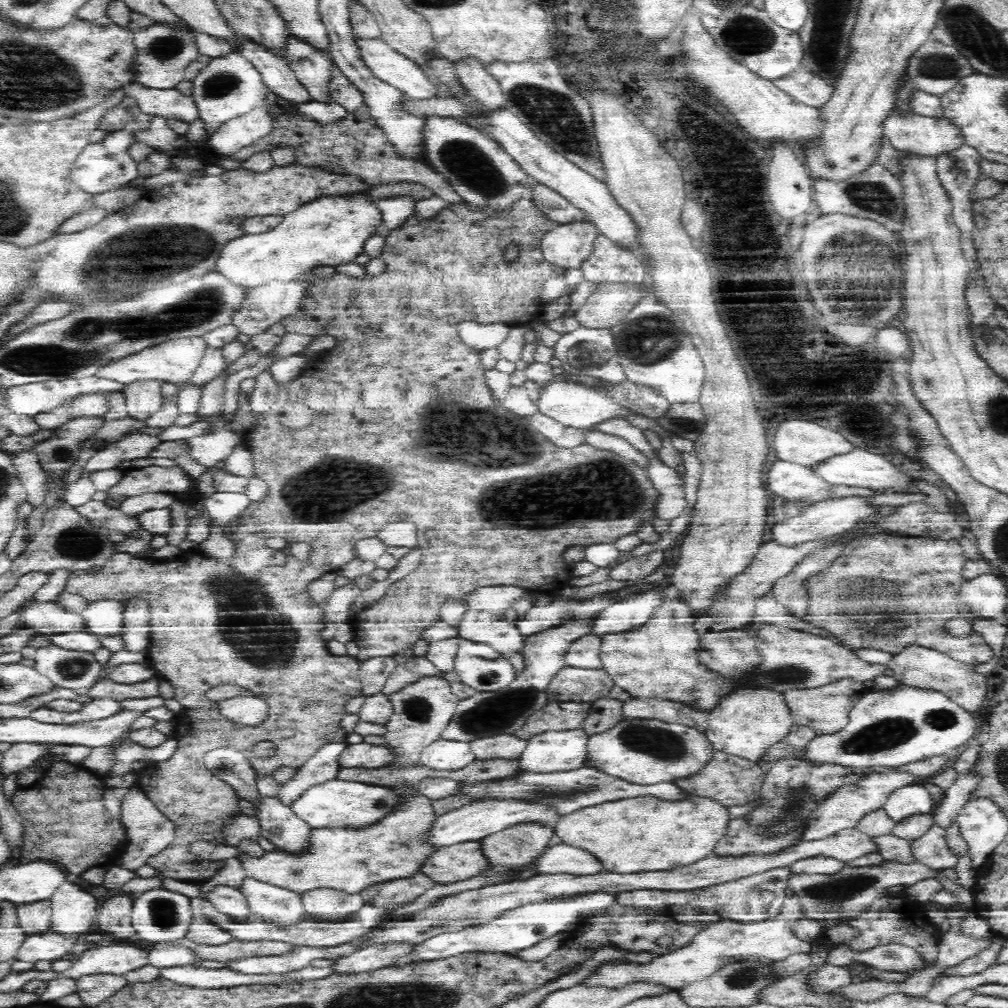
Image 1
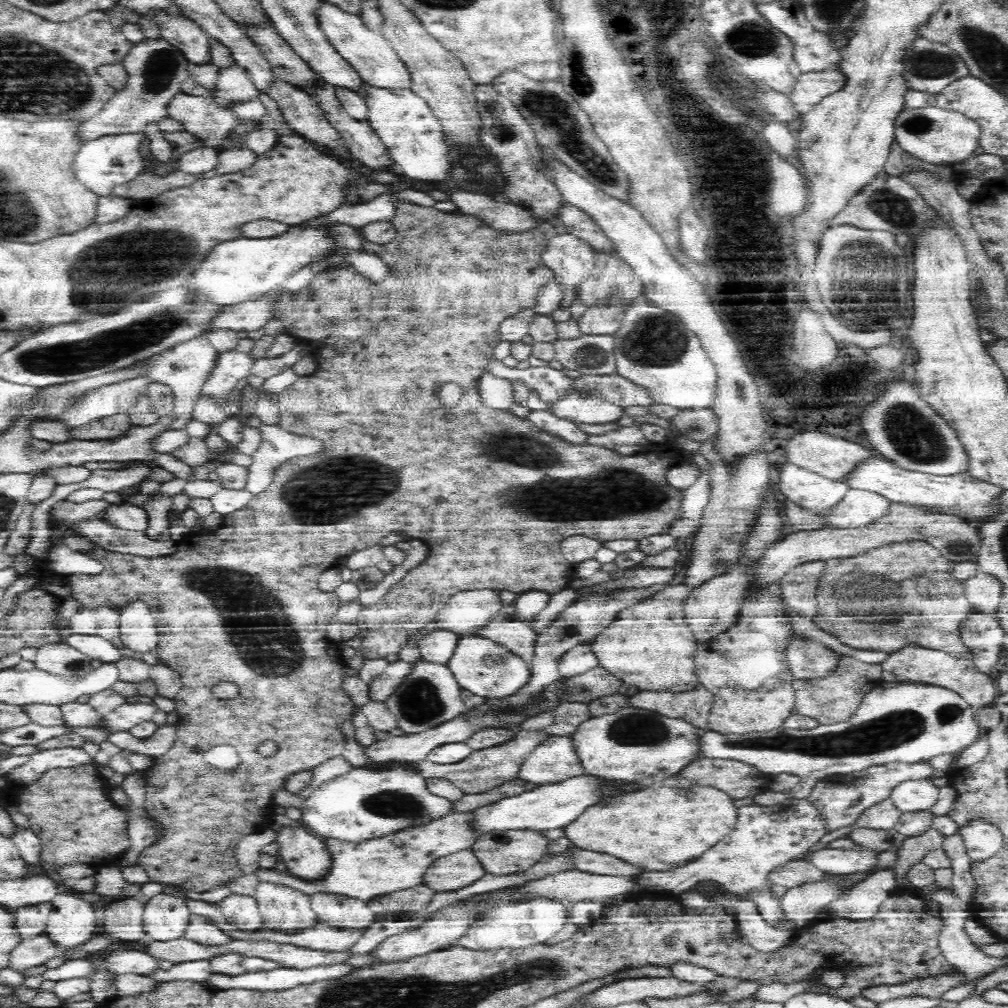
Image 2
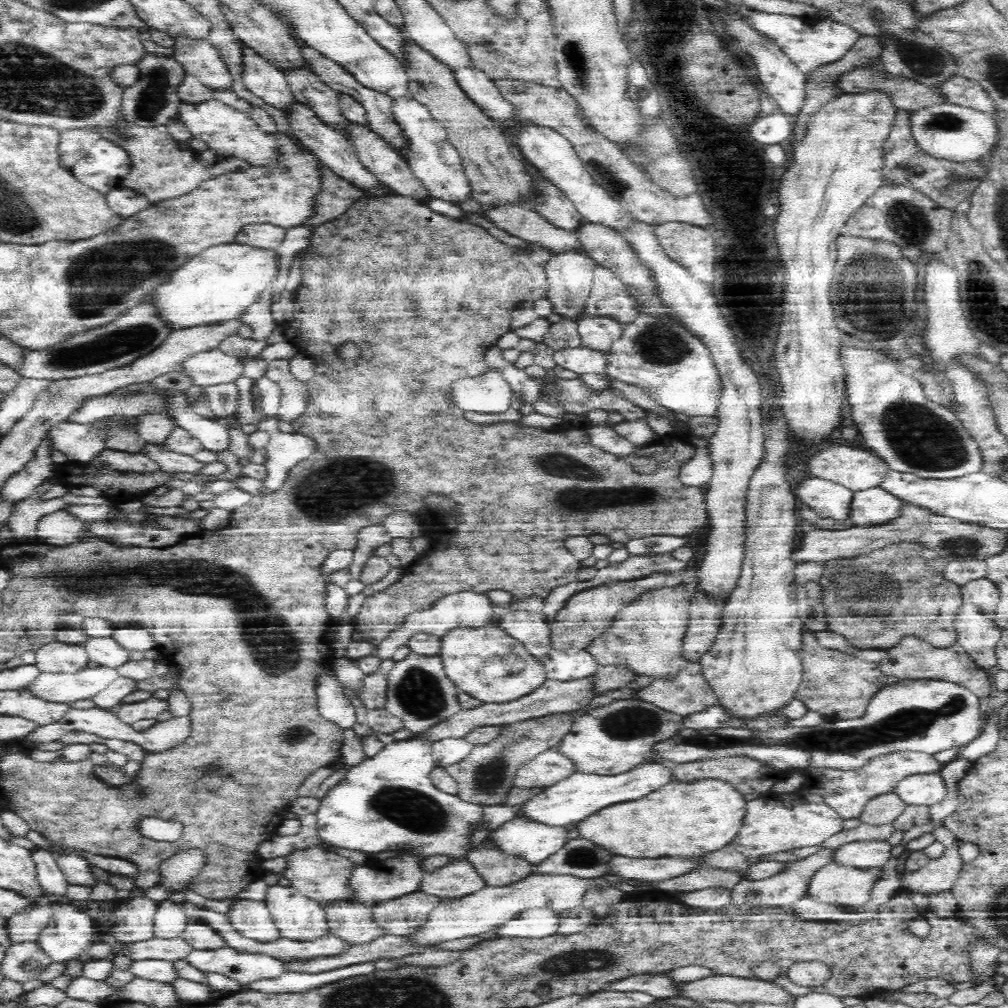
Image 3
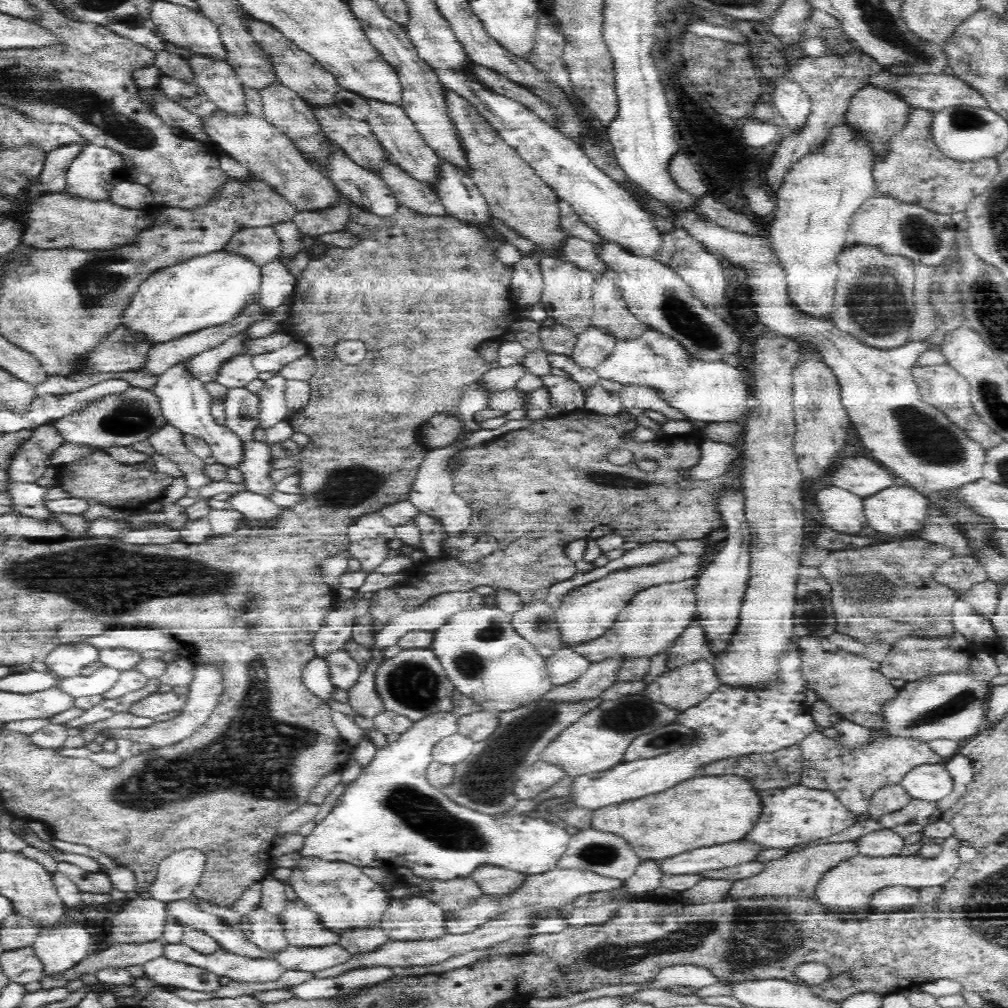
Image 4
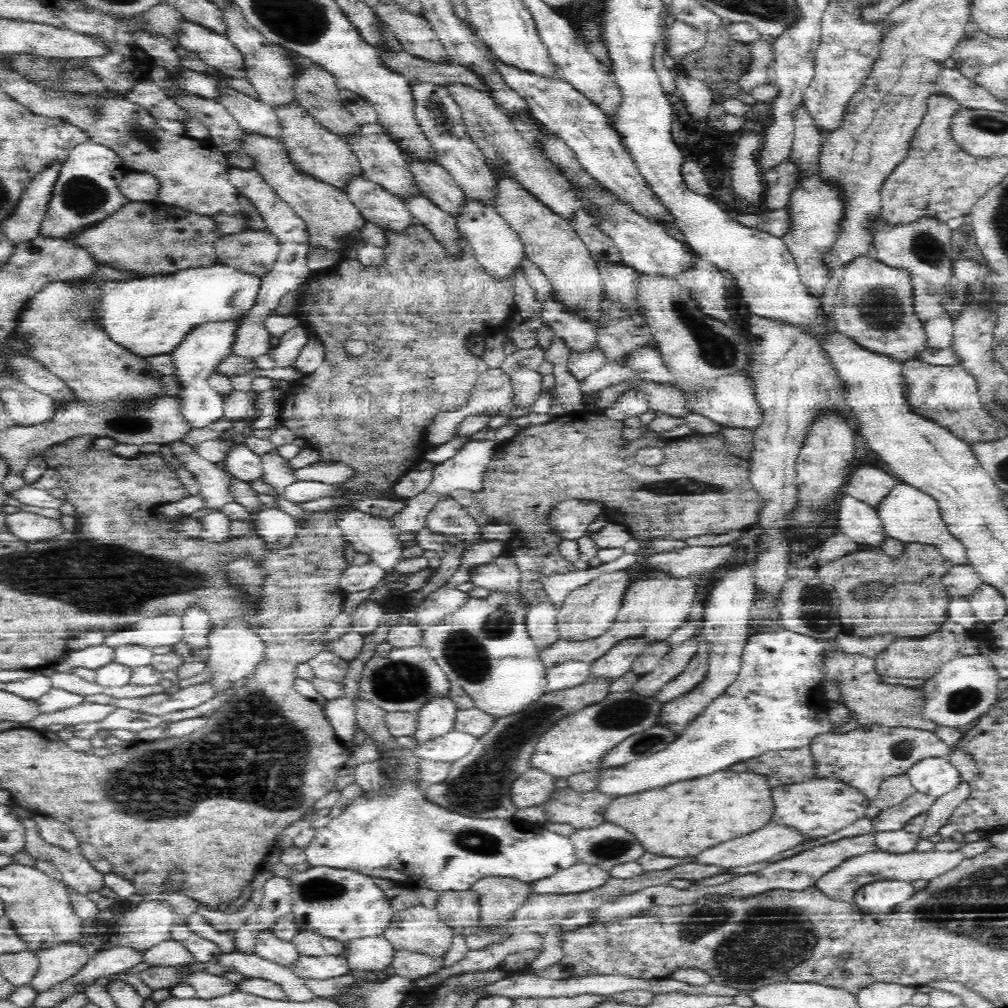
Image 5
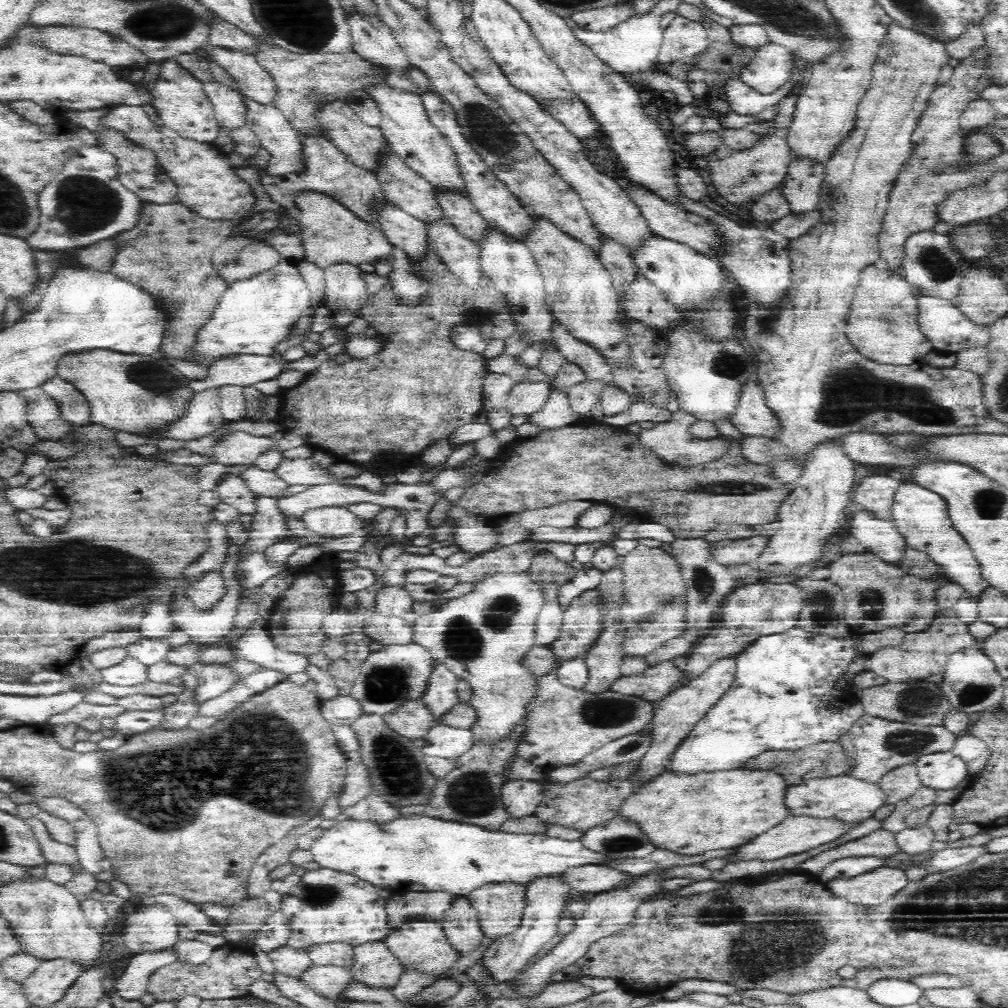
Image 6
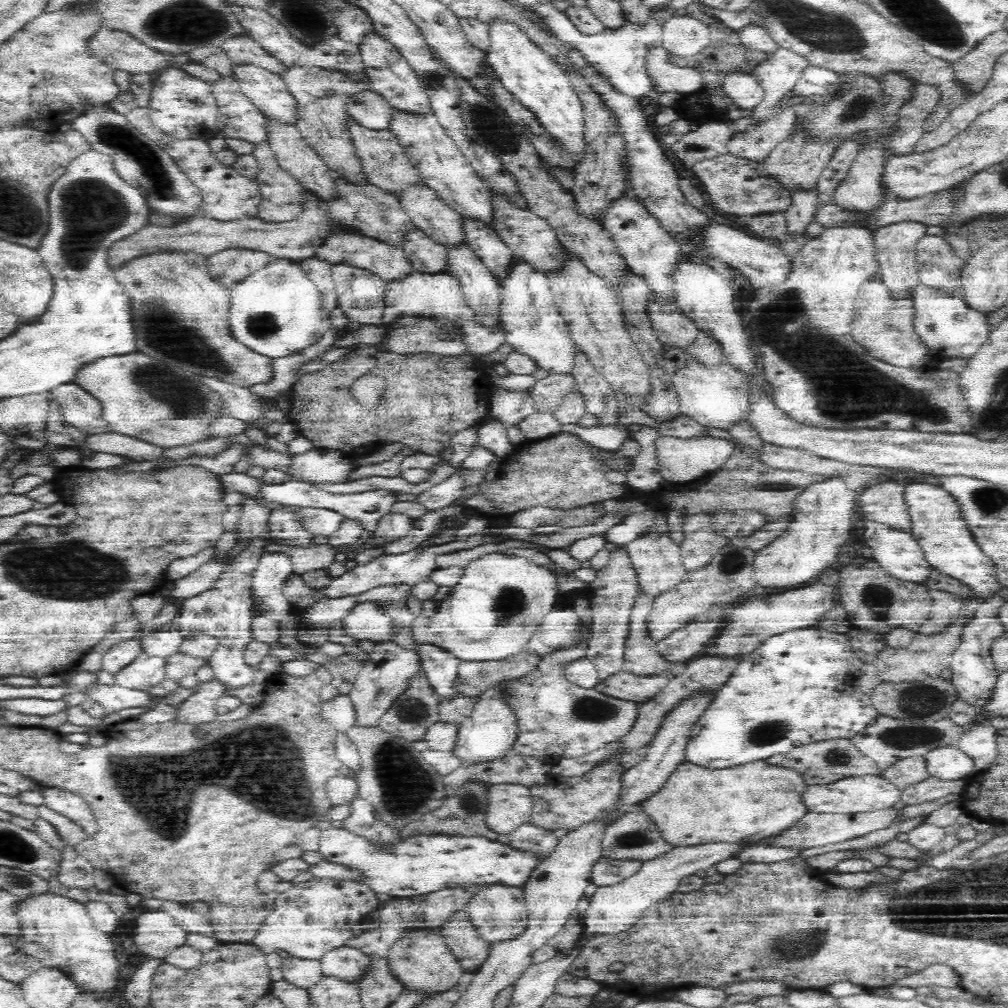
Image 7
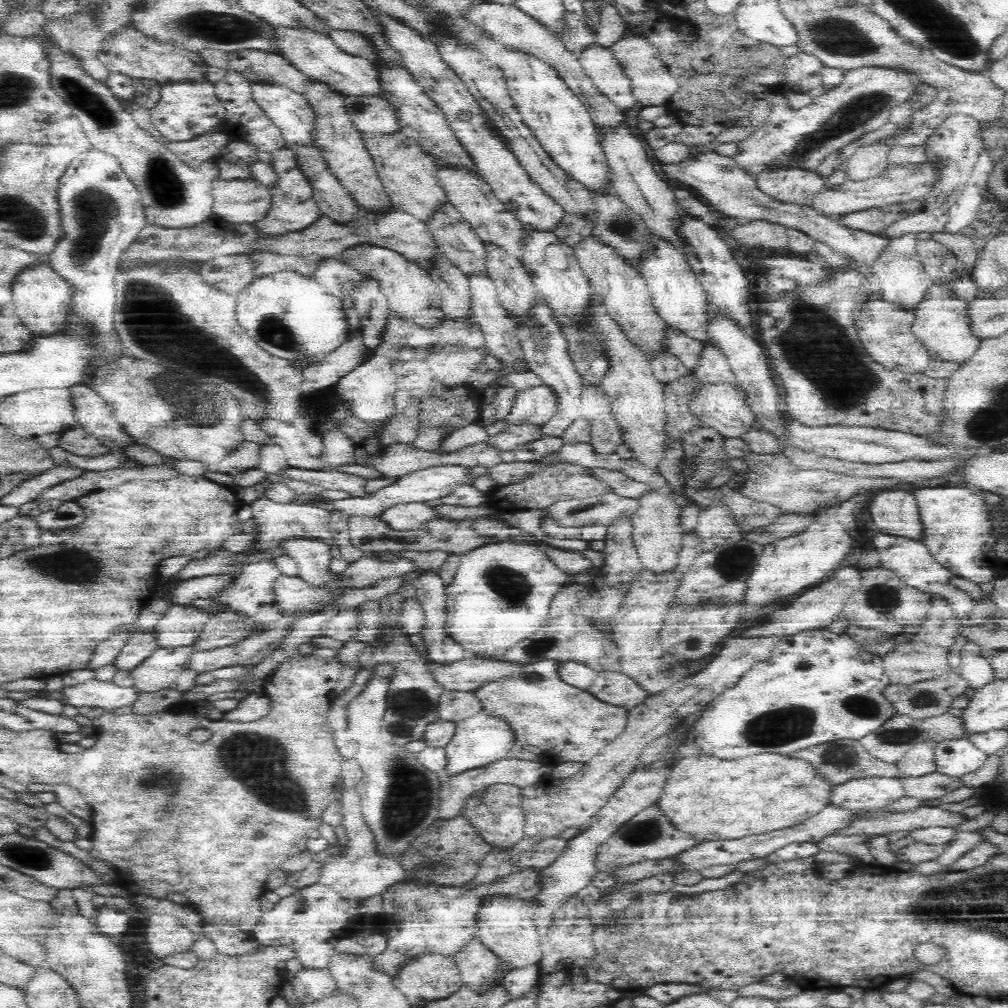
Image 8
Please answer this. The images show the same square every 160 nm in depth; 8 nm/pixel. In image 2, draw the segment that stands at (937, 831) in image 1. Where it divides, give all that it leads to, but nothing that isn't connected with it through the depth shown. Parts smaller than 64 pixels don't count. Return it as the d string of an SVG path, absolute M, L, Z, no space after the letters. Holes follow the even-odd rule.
M930 828L922 835L908 837L897 849L897 860L895 861L895 871L898 879L903 880L902 886L910 889L906 872L912 864L920 862L924 855L932 850L943 846L945 837L936 830Z

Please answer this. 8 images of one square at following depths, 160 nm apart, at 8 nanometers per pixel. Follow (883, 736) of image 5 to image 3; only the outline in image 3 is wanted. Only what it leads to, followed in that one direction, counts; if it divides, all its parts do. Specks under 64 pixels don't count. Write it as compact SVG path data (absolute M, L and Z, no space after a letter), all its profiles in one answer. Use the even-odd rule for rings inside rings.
M894 750L873 755L863 766L849 770L839 767L808 767L800 770L806 780L805 789L822 795L828 804L840 812L842 819L859 818L864 807L872 798L896 790L897 785L909 775L938 772L943 765L934 758L934 754L914 750Z

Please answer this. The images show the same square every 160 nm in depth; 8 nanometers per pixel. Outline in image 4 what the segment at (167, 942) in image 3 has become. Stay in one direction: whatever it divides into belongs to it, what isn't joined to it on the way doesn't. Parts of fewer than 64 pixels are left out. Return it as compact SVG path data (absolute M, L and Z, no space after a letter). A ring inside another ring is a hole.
M159 940L144 944L115 943L107 949L88 955L80 964L58 977L42 977L41 988L46 990L66 988L68 982L78 980L84 974L96 974L100 969L143 966L149 960L162 955L162 946Z

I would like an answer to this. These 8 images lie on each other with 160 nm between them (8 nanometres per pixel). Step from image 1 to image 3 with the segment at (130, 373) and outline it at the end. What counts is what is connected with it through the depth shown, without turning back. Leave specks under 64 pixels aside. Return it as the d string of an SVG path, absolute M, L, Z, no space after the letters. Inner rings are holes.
M218 350L196 354L190 361L184 362L188 374L193 376L195 384L214 386L234 383L244 376L245 366L240 357L234 357Z

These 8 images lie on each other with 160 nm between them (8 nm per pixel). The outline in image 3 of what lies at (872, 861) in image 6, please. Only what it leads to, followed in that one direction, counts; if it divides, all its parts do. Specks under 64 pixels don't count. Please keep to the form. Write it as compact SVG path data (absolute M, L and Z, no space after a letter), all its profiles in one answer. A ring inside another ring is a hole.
M937 825L933 832L935 840L942 842L945 851L939 858L930 859L930 862L918 870L908 870L896 873L896 879L904 890L916 891L924 894L951 891L956 882L958 872L962 870L963 860L959 853L961 840L956 838L950 830ZM837 862L827 864L812 879L809 897L822 903L858 908L872 898L884 871L883 866L858 868Z

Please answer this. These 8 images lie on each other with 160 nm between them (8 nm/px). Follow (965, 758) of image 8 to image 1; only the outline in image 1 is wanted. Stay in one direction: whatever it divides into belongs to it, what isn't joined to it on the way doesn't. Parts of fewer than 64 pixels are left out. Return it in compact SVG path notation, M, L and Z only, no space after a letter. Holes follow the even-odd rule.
M910 784L894 790L886 800L883 809L894 821L932 812L935 802L932 792L923 784Z

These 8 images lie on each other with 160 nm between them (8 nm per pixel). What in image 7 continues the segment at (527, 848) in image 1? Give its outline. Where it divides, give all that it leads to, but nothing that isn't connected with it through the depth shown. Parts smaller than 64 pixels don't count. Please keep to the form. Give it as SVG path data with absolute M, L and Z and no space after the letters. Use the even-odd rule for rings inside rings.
M488 885L468 902L464 911L468 913L469 921L480 938L496 945L504 941L514 941L526 932L529 927L529 909L525 898L520 887Z

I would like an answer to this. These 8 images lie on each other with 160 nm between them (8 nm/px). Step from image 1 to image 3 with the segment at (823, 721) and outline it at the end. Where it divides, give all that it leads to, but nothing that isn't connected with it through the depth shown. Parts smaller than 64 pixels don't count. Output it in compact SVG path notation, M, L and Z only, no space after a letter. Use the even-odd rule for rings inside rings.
M803 631L801 645L798 648L798 656L800 657L800 662L802 665L802 678L795 692L795 698L801 700L808 708L808 710L816 710L824 715L837 715L840 719L859 719L862 718L867 713L868 705L871 704L871 700L878 694L885 686L888 686L888 675L884 674L879 667L877 662L868 662L862 658L858 658L856 655L848 654L843 650L836 650L831 648L826 648L820 644L819 638L810 631Z

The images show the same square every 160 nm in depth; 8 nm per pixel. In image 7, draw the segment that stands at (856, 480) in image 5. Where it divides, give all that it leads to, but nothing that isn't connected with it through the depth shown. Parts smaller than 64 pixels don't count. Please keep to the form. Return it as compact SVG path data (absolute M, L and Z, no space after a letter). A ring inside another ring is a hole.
M880 482L871 486L858 498L862 504L860 511L866 518L864 522L877 522L910 533L913 520L908 512L907 498L904 498L906 488L896 482Z

